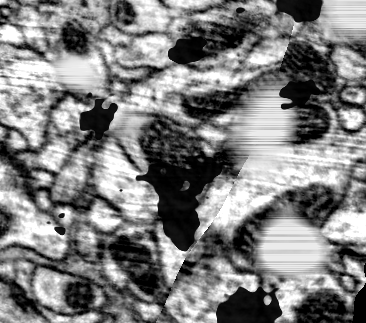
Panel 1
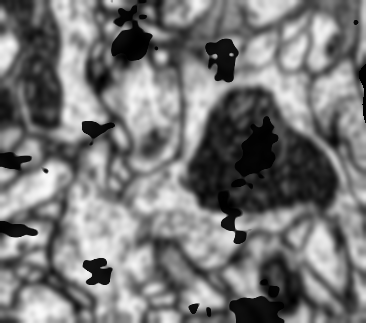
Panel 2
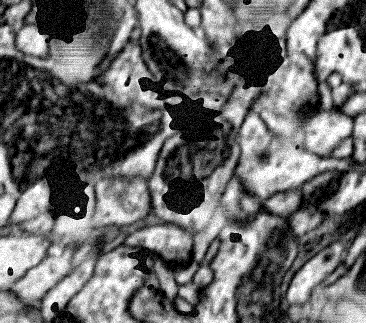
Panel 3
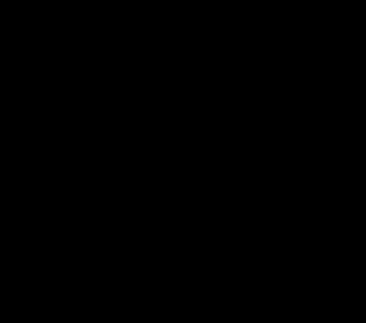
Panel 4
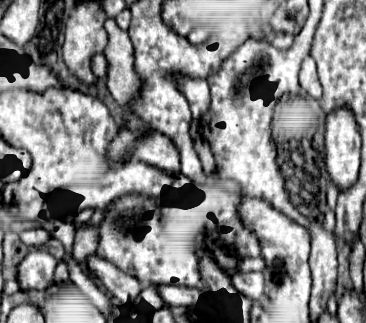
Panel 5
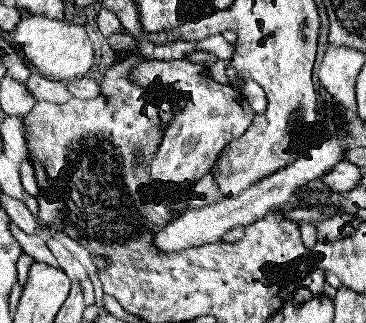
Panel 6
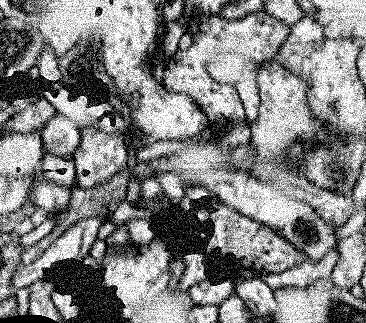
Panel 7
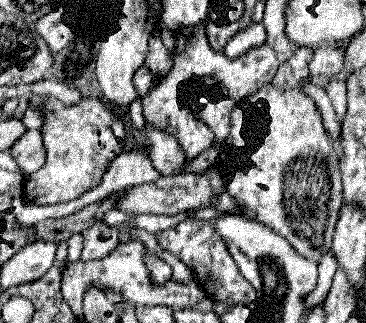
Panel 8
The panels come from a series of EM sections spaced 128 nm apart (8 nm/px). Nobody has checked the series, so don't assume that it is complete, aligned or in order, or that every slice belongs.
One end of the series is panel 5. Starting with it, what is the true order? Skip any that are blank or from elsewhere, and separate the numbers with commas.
5, 8, 7, 6, 2, 3, 1

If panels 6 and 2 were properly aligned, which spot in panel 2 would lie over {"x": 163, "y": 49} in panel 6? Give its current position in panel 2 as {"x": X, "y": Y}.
{"x": 156, "y": 4}

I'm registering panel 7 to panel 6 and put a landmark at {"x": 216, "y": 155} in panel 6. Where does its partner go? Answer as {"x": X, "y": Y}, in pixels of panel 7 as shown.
{"x": 195, "y": 107}

